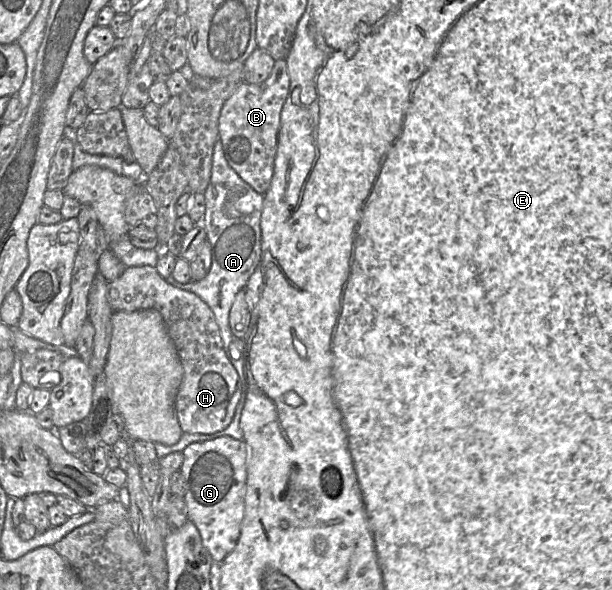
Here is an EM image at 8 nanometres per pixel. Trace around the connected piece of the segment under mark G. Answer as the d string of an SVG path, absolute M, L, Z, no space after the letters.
M221 436L191 443L183 450L180 471L184 477L187 517L197 528L213 562L221 564L239 539L245 513L246 467L247 447L243 439Z

